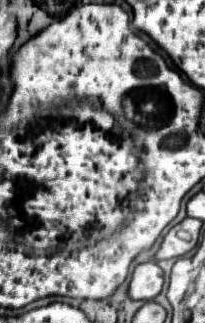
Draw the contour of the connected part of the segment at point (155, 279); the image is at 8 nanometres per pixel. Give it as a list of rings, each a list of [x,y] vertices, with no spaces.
[[[154,261],[140,263],[132,273],[132,281],[128,285],[128,297],[150,301],[162,291],[162,285],[164,285],[162,269]]]

